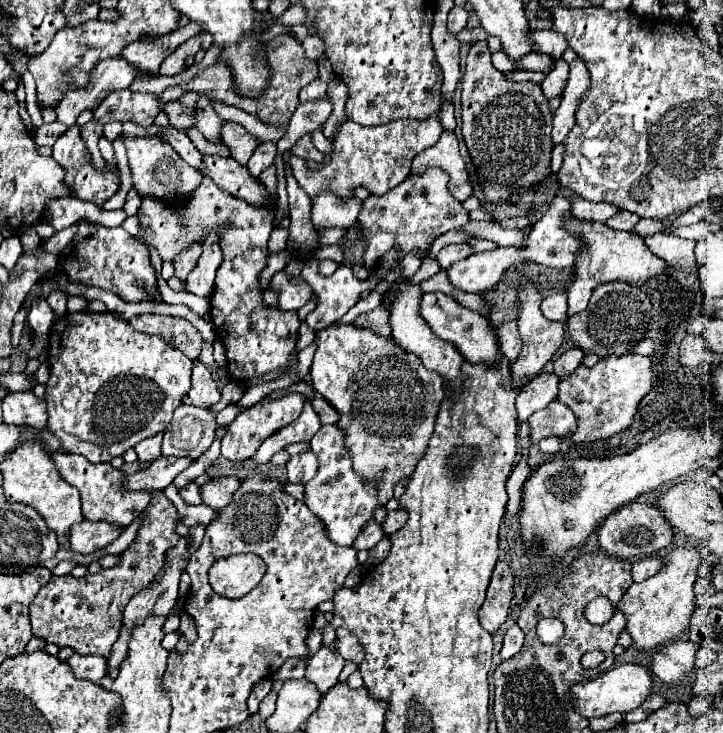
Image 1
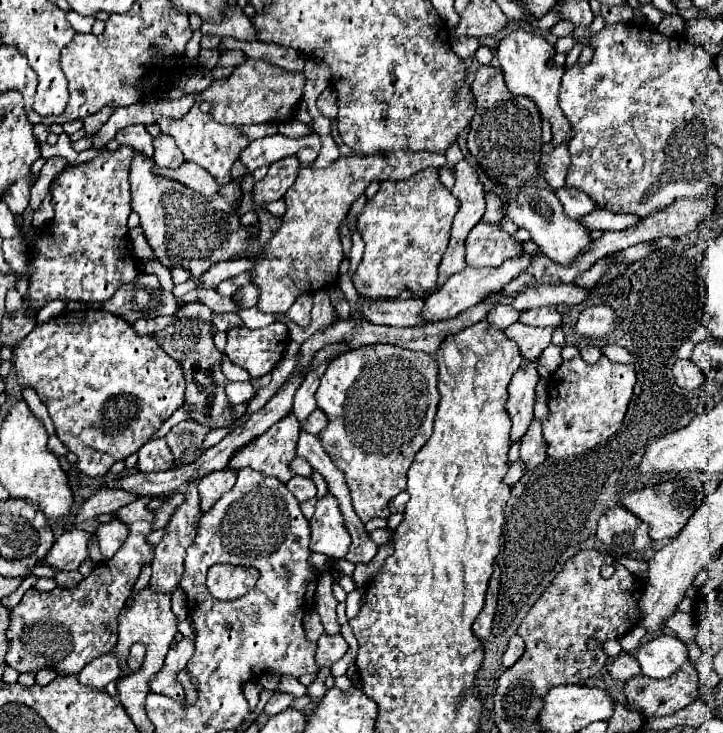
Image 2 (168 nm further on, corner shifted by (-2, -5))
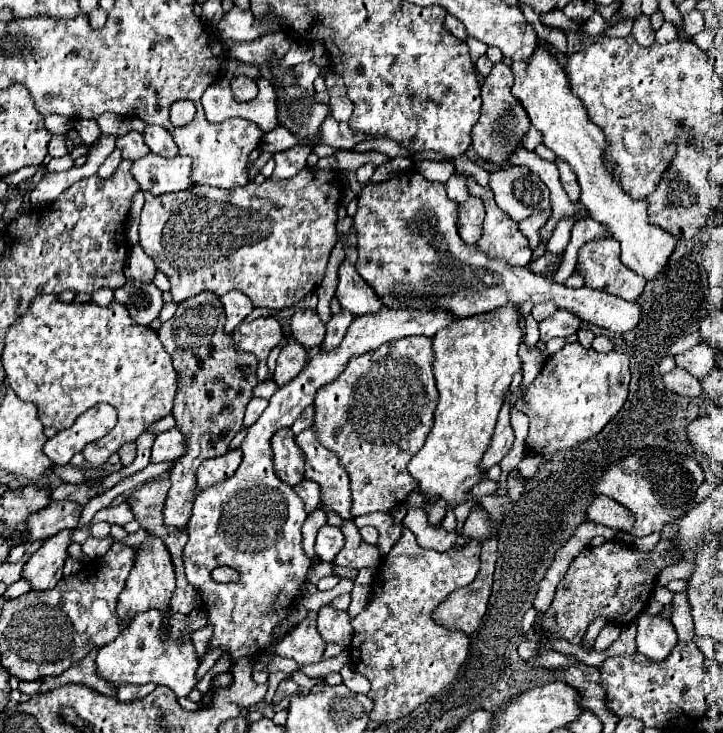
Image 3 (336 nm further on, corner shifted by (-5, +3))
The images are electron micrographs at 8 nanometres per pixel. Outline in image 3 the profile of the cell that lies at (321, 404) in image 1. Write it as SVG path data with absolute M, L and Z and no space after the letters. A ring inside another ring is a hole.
M307 406L305 412L303 412L303 416L299 416L299 420L295 420L295 424L291 426L291 430L293 430L295 434L299 434L303 428L313 426L313 414L315 414L315 410L313 410L311 406Z

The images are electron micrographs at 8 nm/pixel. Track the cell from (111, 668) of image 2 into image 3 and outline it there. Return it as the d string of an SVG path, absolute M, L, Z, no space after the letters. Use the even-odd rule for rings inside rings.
M147 610L135 616L129 626L97 654L99 674L113 684L157 684L167 686L177 698L187 696L197 684L199 654L191 642L193 630L181 630L179 636L171 634L171 626L165 622L159 610Z

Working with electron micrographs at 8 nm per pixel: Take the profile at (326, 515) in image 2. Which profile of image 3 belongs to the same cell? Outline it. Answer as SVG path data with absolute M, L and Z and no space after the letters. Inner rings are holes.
M323 526L317 534L317 540L315 540L315 554L321 562L333 562L335 556L339 554L339 550L343 548L345 544L345 538L343 538L343 532L339 528L333 528L333 526Z

